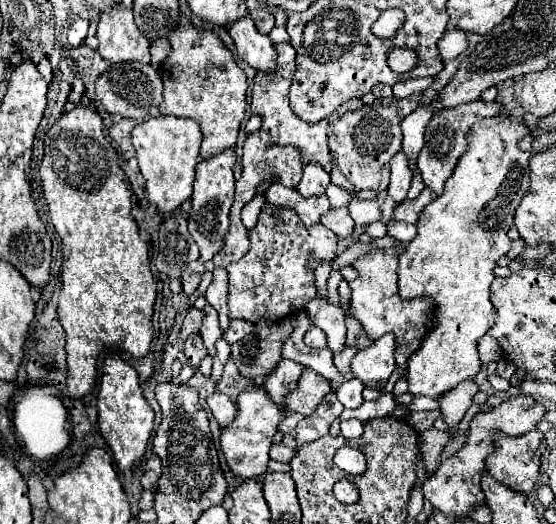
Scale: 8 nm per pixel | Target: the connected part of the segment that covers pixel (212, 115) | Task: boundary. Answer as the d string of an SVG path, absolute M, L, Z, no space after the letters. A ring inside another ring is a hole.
M188 24L178 26L168 36L170 52L160 64L160 76L164 82L164 100L160 104L162 114L192 118L202 128L202 160L236 146L238 128L246 112L246 74L238 68L232 52L224 46L220 36L212 30Z

